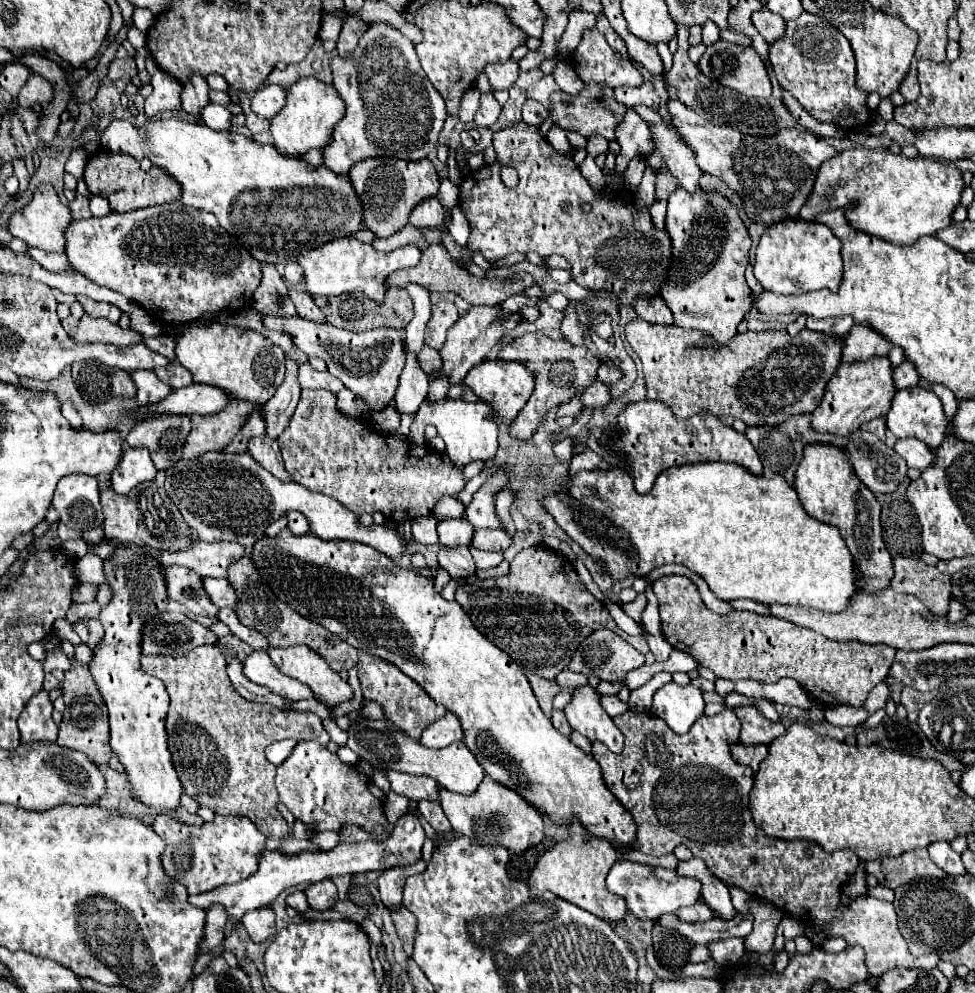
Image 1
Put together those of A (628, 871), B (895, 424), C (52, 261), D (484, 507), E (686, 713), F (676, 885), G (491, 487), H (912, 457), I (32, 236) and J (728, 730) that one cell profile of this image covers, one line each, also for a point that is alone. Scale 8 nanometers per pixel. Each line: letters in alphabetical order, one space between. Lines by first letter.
A F
B
C
D G
E
H
I
J

